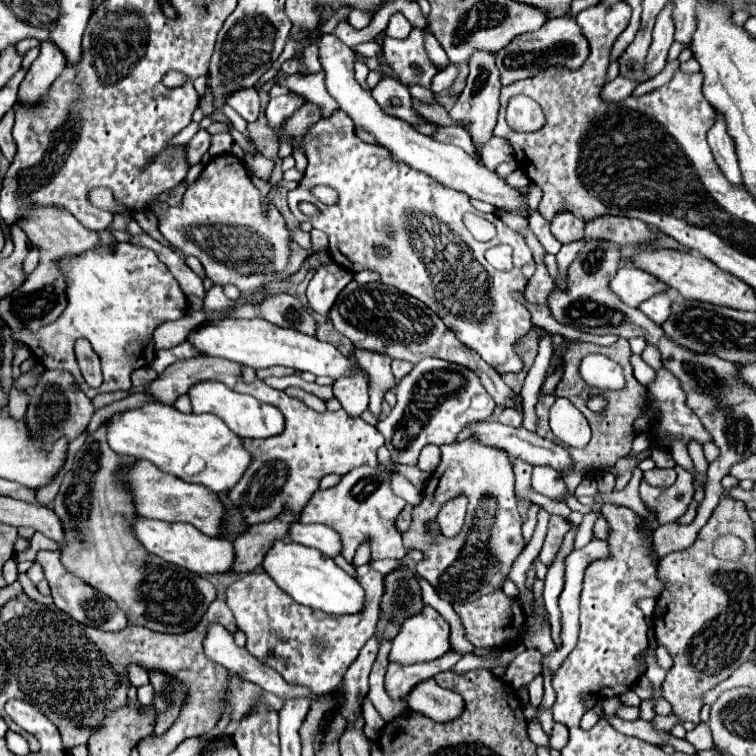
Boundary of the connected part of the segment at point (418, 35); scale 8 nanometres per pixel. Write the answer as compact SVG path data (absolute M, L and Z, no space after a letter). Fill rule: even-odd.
M412 28L412 32L408 34L408 38L390 38L390 36L386 36L386 48L384 50L386 50L386 64L396 72L396 80L400 84L404 84L404 86L420 84L420 86L424 86L424 88L430 90L432 78L438 74L438 70L432 64L432 60L428 58L428 52L424 48L424 36L426 36L426 32L420 30L420 28ZM410 64L418 64L422 68L422 76L420 78L410 70Z

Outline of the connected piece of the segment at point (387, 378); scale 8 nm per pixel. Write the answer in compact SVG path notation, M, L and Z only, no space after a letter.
M356 350L356 358L358 364L362 366L364 372L368 372L370 378L370 404L368 410L378 418L382 412L382 402L384 402L384 394L396 384L392 370L390 370L390 358L378 352L368 352L368 350Z

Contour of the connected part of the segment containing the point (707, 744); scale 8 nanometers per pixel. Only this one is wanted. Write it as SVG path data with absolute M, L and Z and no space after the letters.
M700 722L692 732L686 734L686 740L696 748L696 750L710 750L714 748L714 742L712 742L712 734L710 734L710 728L706 722Z

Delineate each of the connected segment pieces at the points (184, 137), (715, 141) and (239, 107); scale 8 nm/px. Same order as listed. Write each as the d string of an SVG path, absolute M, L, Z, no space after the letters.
M192 121L186 128L184 128L170 141L170 144L172 144L172 146L187 144L194 137L199 129L199 124Z
M716 112L716 124L712 126L712 130L708 130L708 144L712 148L714 160L722 168L724 176L732 184L740 184L742 176L740 176L738 160L736 160L736 146L732 144L732 138L728 136L726 120L724 120L724 116L720 116L720 112Z
M240 88L232 92L232 96L226 96L226 104L232 106L244 120L252 122L256 120L260 112L260 100L254 88Z

